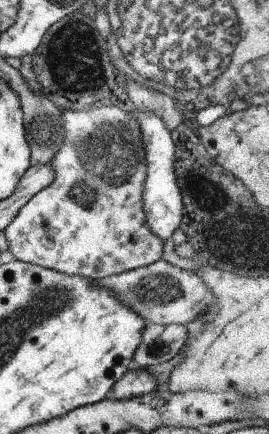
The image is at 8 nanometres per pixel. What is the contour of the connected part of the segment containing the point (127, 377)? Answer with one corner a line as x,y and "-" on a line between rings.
132,365
128,372
115,382
108,397
115,401
127,401
145,394
149,395
160,388
160,381
149,369

